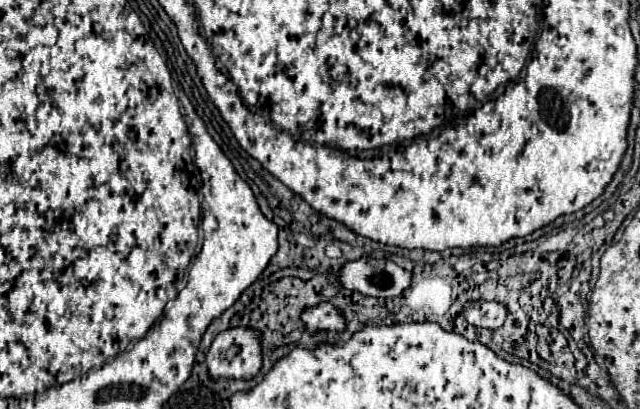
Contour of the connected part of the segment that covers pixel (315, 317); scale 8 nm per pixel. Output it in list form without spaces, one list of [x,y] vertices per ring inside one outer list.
[[[321,302],[317,306],[305,308],[301,314],[305,332],[315,334],[319,330],[335,330],[335,332],[343,332],[347,328],[347,322],[343,318],[343,314],[339,314],[339,308],[335,308],[329,302]]]

